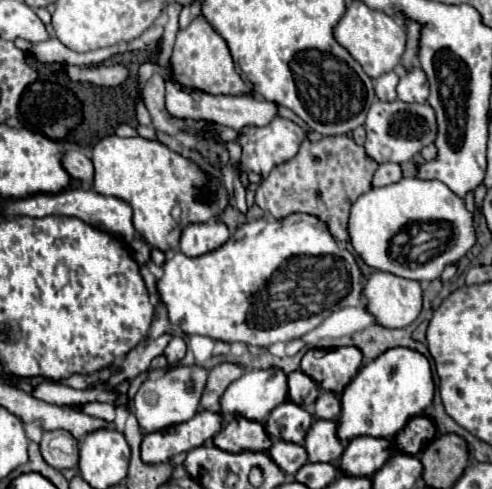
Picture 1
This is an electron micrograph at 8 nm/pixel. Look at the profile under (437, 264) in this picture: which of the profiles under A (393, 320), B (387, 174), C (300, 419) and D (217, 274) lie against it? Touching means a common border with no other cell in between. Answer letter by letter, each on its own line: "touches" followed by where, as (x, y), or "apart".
A: touches (398, 275)
B: touches (387, 185)
C: apart
D: touches (354, 253)

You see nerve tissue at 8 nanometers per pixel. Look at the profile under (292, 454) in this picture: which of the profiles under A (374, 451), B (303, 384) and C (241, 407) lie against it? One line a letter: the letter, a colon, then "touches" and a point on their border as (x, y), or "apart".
A: apart
B: apart
C: apart

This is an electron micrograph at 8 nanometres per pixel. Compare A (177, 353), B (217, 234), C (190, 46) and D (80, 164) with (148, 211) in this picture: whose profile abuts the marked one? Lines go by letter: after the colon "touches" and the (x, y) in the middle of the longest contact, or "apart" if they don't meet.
A: apart
B: touches (192, 223)
C: apart
D: touches (93, 167)

